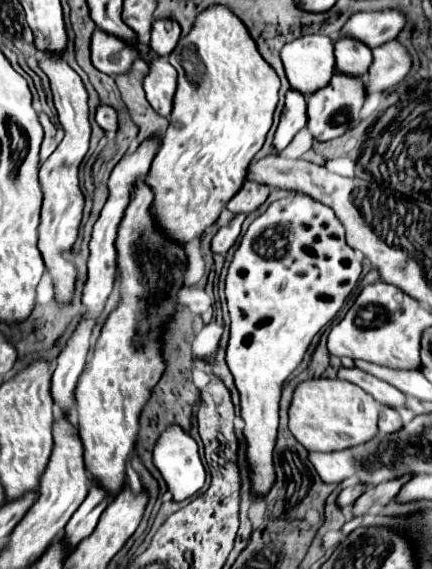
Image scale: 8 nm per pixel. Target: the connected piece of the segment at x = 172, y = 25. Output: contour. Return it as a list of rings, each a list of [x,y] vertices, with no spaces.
[[[156,19],[152,25],[152,39],[150,39],[150,49],[166,57],[178,43],[180,37],[180,25],[174,19]]]

